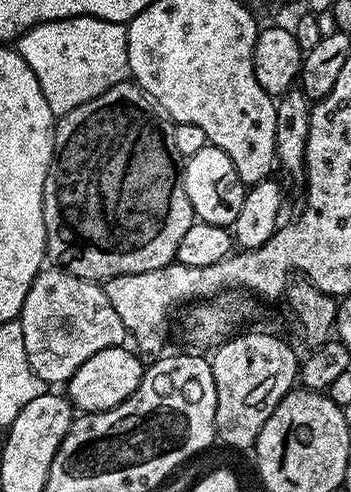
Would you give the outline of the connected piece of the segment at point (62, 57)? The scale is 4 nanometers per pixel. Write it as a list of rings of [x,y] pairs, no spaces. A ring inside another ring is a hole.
[[[73,16],[67,20],[37,24],[18,37],[16,50],[22,55],[24,62],[28,62],[32,74],[36,74],[36,82],[40,82],[44,102],[48,102],[48,110],[52,110],[55,118],[67,116],[72,110],[76,110],[76,106],[92,102],[92,98],[100,98],[104,90],[123,83],[130,76],[126,30],[126,24],[108,22],[95,16]]]

